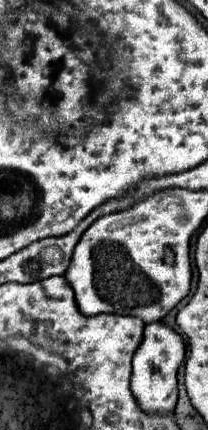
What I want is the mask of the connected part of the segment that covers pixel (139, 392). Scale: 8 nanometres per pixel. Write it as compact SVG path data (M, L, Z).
M151 322L145 326L143 340L133 354L131 392L137 398L141 410L147 412L173 412L177 404L177 370L185 358L183 338L163 322Z

